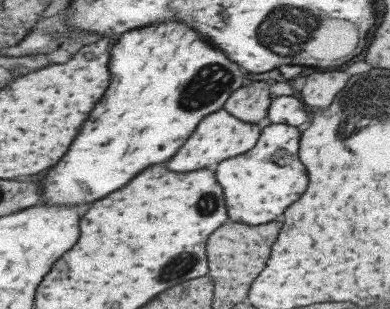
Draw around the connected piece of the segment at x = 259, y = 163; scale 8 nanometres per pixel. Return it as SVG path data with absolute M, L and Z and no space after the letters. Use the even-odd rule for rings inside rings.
M293 96L277 98L275 104L271 106L271 120L275 124L265 128L259 148L255 148L255 152L247 152L247 156L225 160L219 166L219 180L223 180L223 188L229 190L229 208L231 208L233 220L253 224L253 226L273 222L281 218L285 208L291 206L305 192L307 184L301 184L301 182L303 180L307 182L307 172L303 164L297 160L297 148L299 148L297 127L307 121L307 118L305 106L297 98ZM283 164L295 168L295 176L291 178L293 184L285 188L283 188Z

